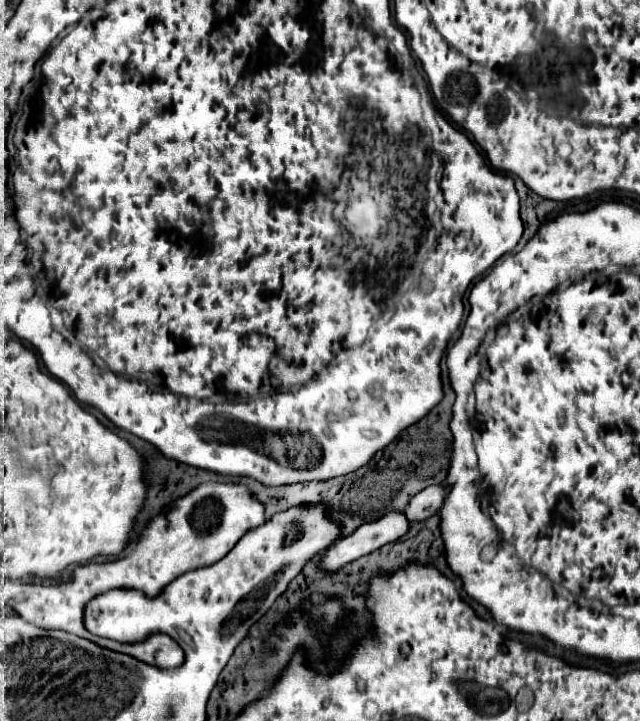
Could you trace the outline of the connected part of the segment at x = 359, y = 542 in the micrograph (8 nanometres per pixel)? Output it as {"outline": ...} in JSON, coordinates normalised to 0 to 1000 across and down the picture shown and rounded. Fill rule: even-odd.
{"outline":[[[613,709],[581,725],[569,725],[559,731],[550,742],[534,745],[519,761],[513,764],[503,784],[513,792],[525,792],[559,773],[569,773],[588,761],[594,761],[603,753],[622,750],[628,742],[634,742],[641,734],[641,723],[631,709]]]}

